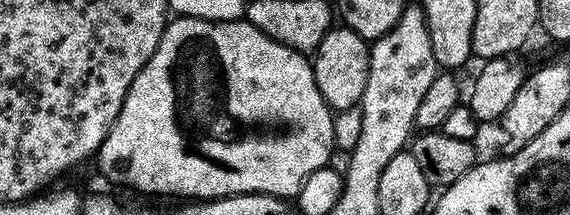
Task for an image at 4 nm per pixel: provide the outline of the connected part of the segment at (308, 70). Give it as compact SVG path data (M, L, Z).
M176 16L168 20L163 29L161 43L157 51L141 67L137 79L129 87L119 112L119 118L111 125L106 139L101 143L97 154L99 169L111 181L124 181L143 193L172 193L183 199L214 199L232 197L238 193L268 193L280 199L298 198L301 187L313 171L324 168L335 149L333 139L333 110L327 106L321 91L317 91L315 71L312 62L295 49L277 43L269 35L257 31L246 19L234 21L206 21L203 17Z

